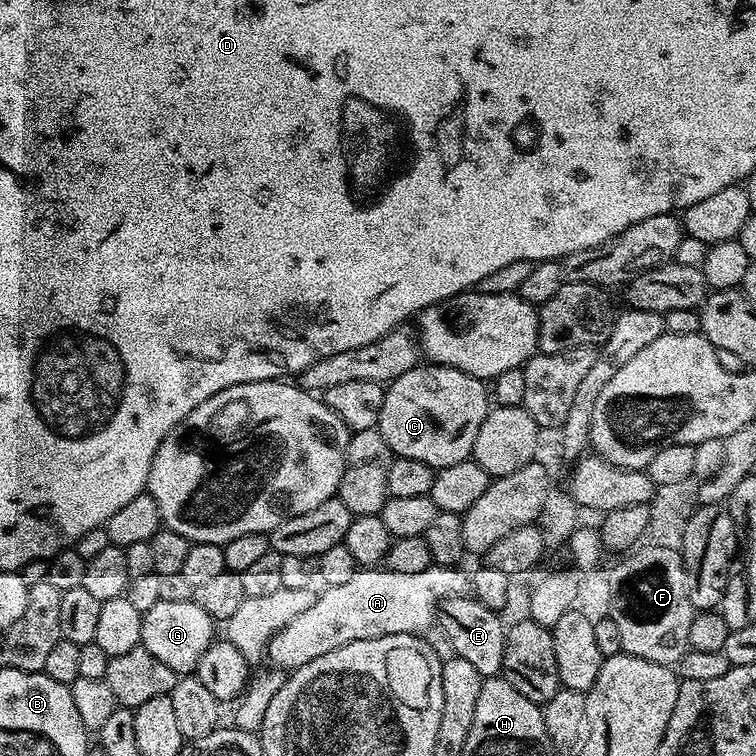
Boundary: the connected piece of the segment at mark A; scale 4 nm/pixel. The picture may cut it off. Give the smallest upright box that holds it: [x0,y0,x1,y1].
[266,566,470,670]

